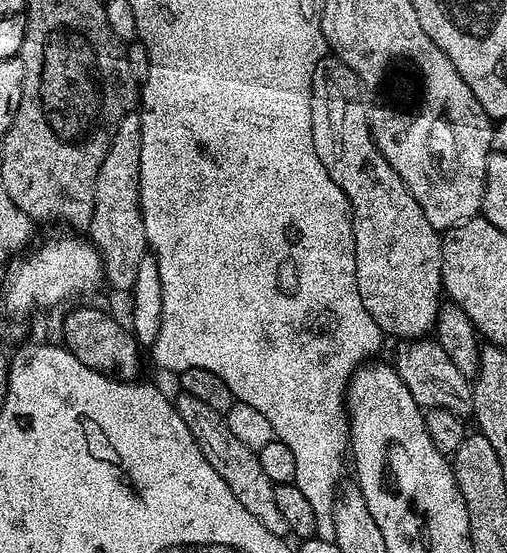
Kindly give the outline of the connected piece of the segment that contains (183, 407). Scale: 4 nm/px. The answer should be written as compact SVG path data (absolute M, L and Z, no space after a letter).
M181 393L178 396L178 399L175 399L175 406L179 417L183 417L187 429L191 429L203 457L211 461L211 469L215 469L215 473L219 473L219 477L227 481L227 489L235 493L235 501L239 501L239 505L243 505L243 509L247 509L247 513L251 513L251 517L255 517L255 521L259 521L259 525L265 526L271 533L282 537L288 536L287 521L279 510L279 504L275 502L275 484L259 466L257 452L243 445L243 441L239 441L235 433L231 433L231 429L218 411L210 409L209 406L203 405L203 401L198 401L190 395Z

